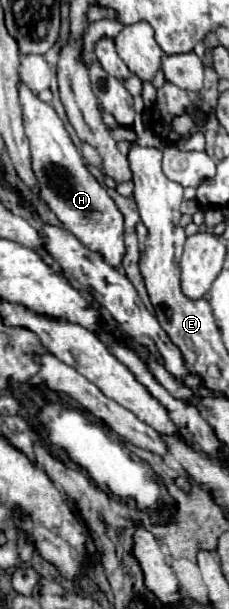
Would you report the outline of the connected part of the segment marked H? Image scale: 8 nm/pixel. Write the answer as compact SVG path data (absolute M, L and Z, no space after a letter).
M22 81L18 83L18 93L22 103L24 131L32 151L32 169L38 177L40 199L56 213L64 229L78 237L82 245L86 245L92 251L98 251L108 265L120 267L126 255L126 247L122 239L124 219L118 207L112 203L106 189L86 169L86 163L82 161L78 149L70 141L68 131L56 115L54 107L40 101Z

